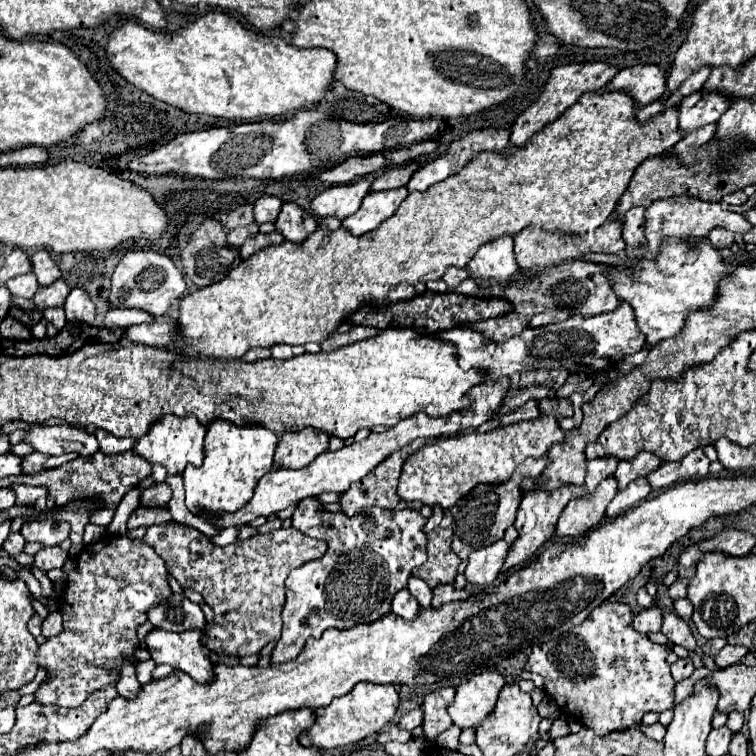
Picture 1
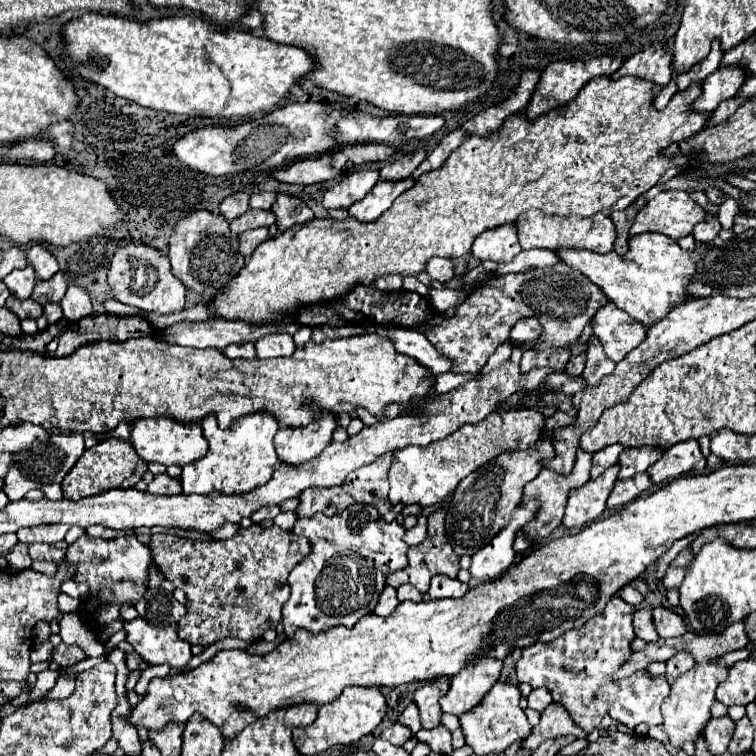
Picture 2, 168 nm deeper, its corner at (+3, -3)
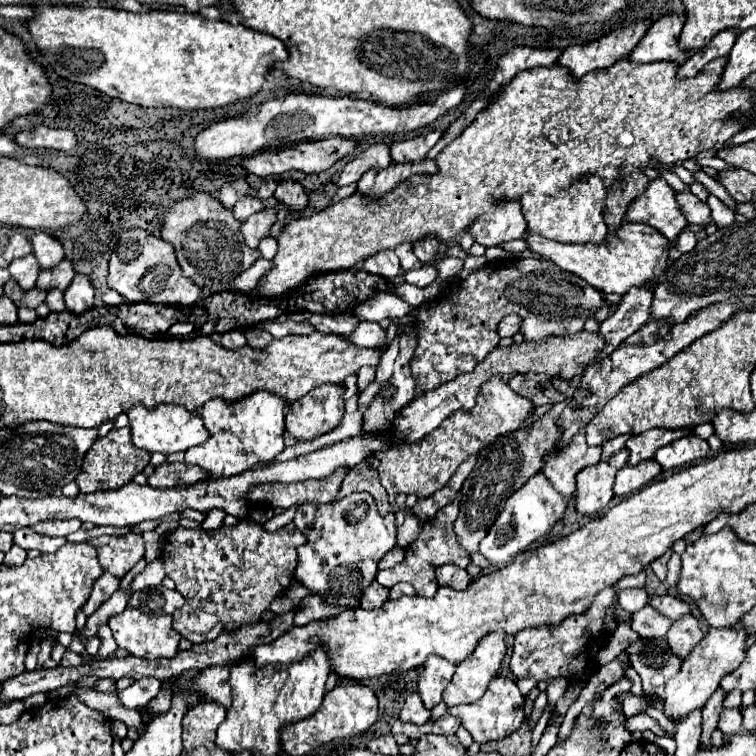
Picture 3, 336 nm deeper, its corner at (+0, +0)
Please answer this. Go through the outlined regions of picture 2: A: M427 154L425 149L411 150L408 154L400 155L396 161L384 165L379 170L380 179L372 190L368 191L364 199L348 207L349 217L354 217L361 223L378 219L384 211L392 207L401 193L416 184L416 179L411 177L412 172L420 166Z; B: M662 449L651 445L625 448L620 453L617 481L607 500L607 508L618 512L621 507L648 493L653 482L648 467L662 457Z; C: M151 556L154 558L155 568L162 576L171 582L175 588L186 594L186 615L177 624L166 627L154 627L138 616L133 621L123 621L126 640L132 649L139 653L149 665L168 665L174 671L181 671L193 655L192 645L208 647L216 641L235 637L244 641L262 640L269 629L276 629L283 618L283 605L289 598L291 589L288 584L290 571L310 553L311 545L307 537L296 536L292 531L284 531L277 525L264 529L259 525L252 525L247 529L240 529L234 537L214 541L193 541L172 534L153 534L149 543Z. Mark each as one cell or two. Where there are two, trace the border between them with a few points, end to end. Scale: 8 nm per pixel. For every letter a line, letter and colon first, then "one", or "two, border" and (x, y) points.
A: two, border (410, 177), (407, 176), (399, 180), (380, 179)
B: two, border (646, 472), (638, 472), (627, 478), (617, 480)
C: two, border (177, 624), (177, 634), (190, 646)

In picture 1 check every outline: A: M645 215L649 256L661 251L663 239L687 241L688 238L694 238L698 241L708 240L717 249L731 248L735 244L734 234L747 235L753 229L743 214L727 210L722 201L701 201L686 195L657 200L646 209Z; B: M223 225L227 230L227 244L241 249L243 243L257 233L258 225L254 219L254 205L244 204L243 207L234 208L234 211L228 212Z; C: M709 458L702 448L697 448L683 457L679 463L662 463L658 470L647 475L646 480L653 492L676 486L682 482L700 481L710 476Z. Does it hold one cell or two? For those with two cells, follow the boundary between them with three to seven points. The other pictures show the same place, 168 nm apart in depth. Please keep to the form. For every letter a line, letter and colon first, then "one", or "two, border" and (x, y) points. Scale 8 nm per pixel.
A: two, border (734, 233), (727, 229), (716, 227), (707, 236), (707, 239)
B: two, border (254, 223), (248, 226), (235, 227), (227, 231)
C: one

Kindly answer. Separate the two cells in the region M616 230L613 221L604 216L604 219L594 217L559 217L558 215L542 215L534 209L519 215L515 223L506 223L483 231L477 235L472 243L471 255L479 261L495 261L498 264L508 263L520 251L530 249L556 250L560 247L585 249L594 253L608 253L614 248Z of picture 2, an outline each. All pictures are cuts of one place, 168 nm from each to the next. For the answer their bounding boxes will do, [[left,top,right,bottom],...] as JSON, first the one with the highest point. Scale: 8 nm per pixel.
[[516,209,616,253],[471,223,523,264]]

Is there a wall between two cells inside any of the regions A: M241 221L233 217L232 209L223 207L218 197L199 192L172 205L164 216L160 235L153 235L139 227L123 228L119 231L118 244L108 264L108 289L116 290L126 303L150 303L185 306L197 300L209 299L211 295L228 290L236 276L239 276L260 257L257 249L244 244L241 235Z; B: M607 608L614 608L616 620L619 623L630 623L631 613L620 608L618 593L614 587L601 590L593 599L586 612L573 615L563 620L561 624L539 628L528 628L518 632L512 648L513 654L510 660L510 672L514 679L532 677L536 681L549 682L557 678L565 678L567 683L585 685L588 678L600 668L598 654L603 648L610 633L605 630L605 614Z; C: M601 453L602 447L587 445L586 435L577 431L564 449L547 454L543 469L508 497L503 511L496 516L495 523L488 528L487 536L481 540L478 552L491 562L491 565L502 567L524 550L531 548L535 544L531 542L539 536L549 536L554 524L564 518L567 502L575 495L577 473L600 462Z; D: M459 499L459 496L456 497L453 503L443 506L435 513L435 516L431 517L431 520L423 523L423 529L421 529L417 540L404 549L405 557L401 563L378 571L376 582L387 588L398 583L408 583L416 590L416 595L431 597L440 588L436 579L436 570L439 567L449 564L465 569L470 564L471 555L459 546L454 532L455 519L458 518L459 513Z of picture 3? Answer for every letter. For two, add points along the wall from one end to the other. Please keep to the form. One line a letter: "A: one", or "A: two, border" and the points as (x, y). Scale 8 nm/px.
A: two, border (158, 236), (162, 237), (173, 249), (181, 272), (200, 289), (203, 298)
B: one
C: two, border (541, 471), (553, 486), (567, 501)
D: one

